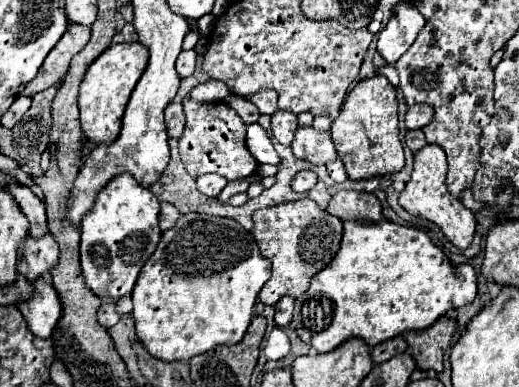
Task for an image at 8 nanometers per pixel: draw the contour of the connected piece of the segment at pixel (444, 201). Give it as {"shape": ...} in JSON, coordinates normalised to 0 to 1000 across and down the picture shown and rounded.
{"shape":[[[821,372],[817,382],[805,388],[805,398],[798,398],[798,439],[794,439],[794,460],[782,470],[782,486],[771,496],[771,532],[790,548],[794,558],[809,558],[821,563],[829,574],[836,574],[840,584],[848,584],[848,594],[855,599],[855,610],[886,646],[902,641],[909,630],[913,599],[917,599],[917,563],[913,553],[890,532],[890,522],[882,522],[859,486],[859,398],[852,393],[852,382],[836,377],[836,372]]]}

